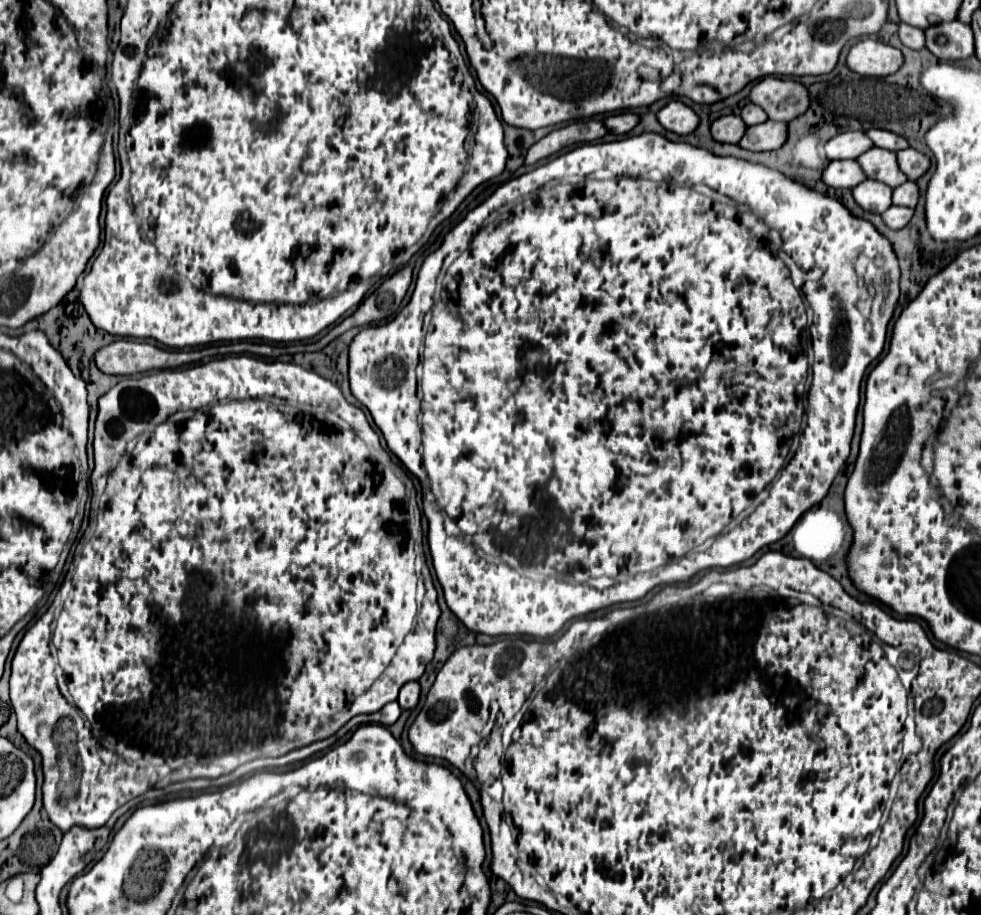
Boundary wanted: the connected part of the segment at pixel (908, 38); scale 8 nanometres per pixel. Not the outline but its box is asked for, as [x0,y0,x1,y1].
[900,24,926,50]

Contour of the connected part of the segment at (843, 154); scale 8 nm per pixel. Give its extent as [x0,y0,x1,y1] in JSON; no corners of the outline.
[826,132,874,160]

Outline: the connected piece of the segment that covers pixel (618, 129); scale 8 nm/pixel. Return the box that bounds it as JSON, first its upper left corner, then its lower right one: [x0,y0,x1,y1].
[604,112,640,134]

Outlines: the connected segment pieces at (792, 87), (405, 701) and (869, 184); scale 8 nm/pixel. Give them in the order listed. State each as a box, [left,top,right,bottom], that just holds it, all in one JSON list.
[[750,77,810,122],[398,682,420,708],[852,180,892,214]]

